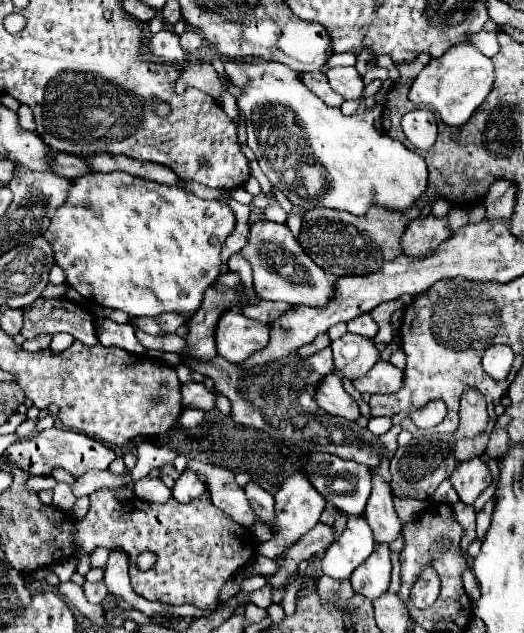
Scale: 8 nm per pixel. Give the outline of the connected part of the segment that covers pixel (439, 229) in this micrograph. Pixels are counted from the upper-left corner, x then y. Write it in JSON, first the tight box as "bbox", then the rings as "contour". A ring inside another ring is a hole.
{"bbox":[402,218,450,256],"contour":[[[416,218],[410,222],[406,232],[402,234],[402,252],[406,256],[426,256],[426,252],[434,252],[438,244],[450,238],[448,218]]]}

